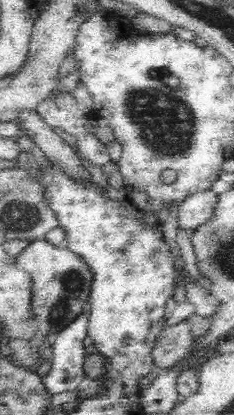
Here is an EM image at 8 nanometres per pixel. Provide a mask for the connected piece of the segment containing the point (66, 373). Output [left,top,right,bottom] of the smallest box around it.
[43,315,89,399]

